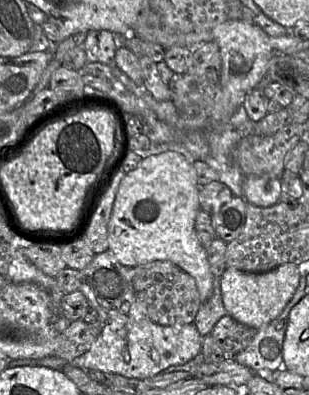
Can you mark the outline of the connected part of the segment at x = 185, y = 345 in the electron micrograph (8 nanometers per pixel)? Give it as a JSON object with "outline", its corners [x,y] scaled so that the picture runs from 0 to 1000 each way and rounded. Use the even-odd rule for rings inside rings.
{"outline":[[[366,635],[307,643],[294,666],[262,686],[256,734],[301,775],[330,818],[330,838],[298,878],[269,899],[214,911],[214,924],[314,934],[343,947],[472,959],[528,937],[605,919],[650,894],[654,858],[735,790],[718,762],[712,704],[693,706],[680,752],[650,767],[628,815],[524,825],[495,815],[443,762],[430,729],[430,678],[395,671]]]}

